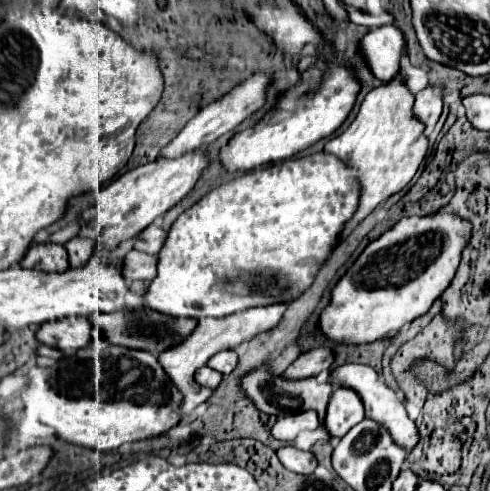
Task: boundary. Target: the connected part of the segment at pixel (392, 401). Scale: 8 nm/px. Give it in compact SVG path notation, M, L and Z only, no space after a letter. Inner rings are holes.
M346 363L346 365L340 365L334 371L330 371L330 381L332 383L338 383L340 387L348 387L348 389L356 391L360 395L362 403L364 403L366 417L382 423L390 431L392 439L398 445L402 445L406 451L410 451L418 443L416 425L414 425L414 421L408 419L406 409L404 409L404 403L398 399L398 395L386 383L382 383L378 379L378 373L372 367L368 367L368 365L356 365L356 363Z

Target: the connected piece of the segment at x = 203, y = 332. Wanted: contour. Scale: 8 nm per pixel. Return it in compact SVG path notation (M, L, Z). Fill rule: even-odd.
M270 305L270 307L256 307L256 309L246 309L246 311L240 311L240 313L234 313L234 315L228 315L228 317L222 317L222 319L200 319L198 327L194 329L194 333L188 337L188 341L182 341L180 345L164 351L158 355L160 359L160 365L164 367L164 371L172 377L174 385L182 391L184 395L184 403L182 403L182 413L188 415L192 413L198 405L202 405L210 395L212 395L212 389L206 389L206 387L200 387L196 381L194 381L194 371L202 365L206 365L206 361L218 353L218 351L224 351L224 349L234 349L236 345L256 337L258 333L262 331L268 331L272 327L276 327L276 323L280 321L280 315L286 311L286 305Z

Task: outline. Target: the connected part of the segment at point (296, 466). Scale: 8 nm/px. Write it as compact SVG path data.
M282 447L278 449L278 459L288 471L300 473L300 475L312 475L318 461L310 451L300 451L296 447Z

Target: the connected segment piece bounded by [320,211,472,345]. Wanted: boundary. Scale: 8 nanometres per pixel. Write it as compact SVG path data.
M446 211L400 219L380 239L372 241L338 281L332 291L332 303L322 313L322 333L336 343L352 345L396 335L406 323L424 315L448 289L470 235L472 223Z

